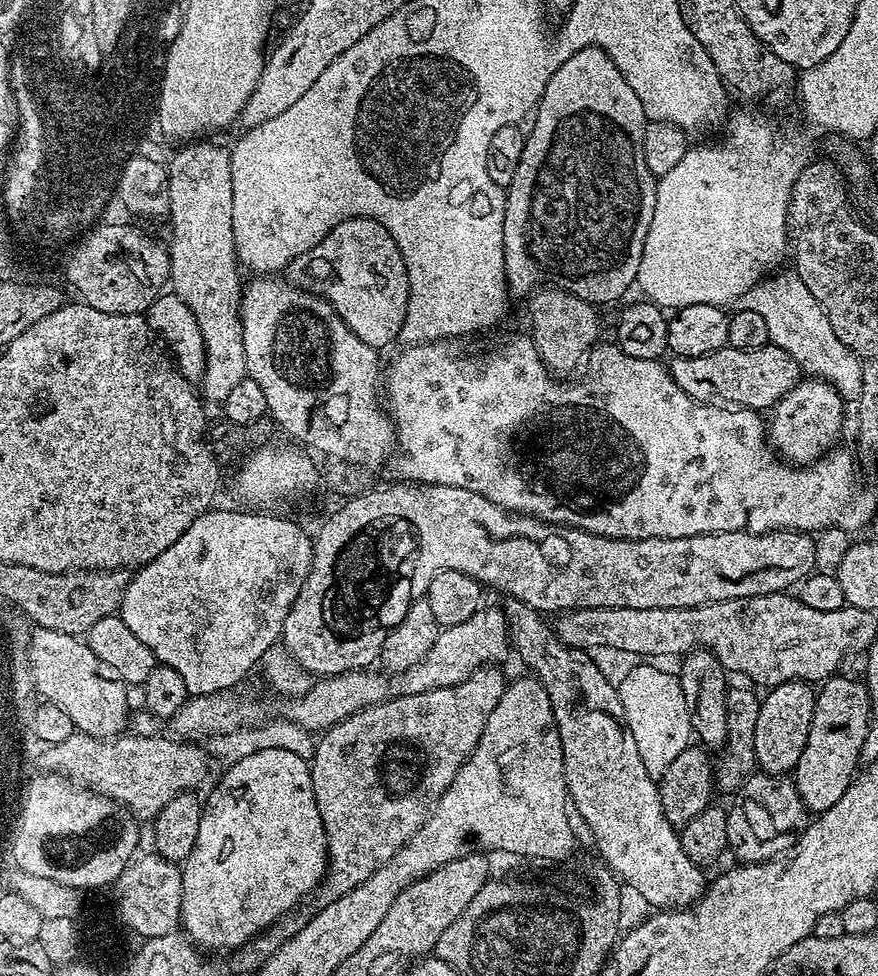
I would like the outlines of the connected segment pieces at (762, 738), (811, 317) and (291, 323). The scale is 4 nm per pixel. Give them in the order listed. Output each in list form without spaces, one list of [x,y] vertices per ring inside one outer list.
[[[802,680],[782,682],[776,688],[763,693],[758,710],[758,722],[754,725],[754,754],[756,766],[772,776],[795,773],[798,758],[806,750],[806,738],[810,738],[810,722],[814,722],[814,706],[817,689]]]
[[[794,270],[784,271],[765,276],[745,296],[740,297],[739,307],[754,310],[754,314],[762,314],[762,318],[766,318],[769,341],[786,350],[786,354],[790,354],[809,377],[828,381],[845,401],[855,401],[862,390],[862,366],[858,358],[849,348],[842,346],[818,298],[806,290],[806,282],[802,282]]]
[[[260,274],[255,278],[257,280],[252,280],[249,284],[247,281],[243,285],[240,297],[240,321],[242,322],[244,345],[246,346],[247,379],[258,382],[258,386],[262,386],[262,394],[266,394],[268,416],[271,419],[276,419],[296,439],[293,441],[297,445],[303,446],[308,450],[317,448],[322,455],[333,456],[333,461],[347,462],[352,466],[355,466],[355,464],[380,464],[384,459],[387,461],[393,455],[394,449],[397,447],[397,442],[396,425],[393,424],[391,415],[389,415],[385,405],[382,403],[381,389],[380,392],[376,389],[379,384],[380,387],[382,384],[382,364],[380,368],[381,353],[377,349],[370,347],[366,342],[362,342],[362,338],[358,338],[358,334],[354,334],[354,330],[350,330],[350,326],[346,326],[346,322],[334,310],[332,303],[315,291],[305,290],[300,286],[291,288],[286,281],[280,280],[284,278],[277,278],[272,274]]]

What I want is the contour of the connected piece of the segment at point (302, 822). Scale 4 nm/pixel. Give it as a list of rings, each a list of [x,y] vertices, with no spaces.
[[[267,748],[246,754],[246,758],[241,760],[231,761],[227,767],[224,777],[213,786],[208,800],[206,796],[203,801],[204,813],[202,814],[202,822],[198,822],[198,838],[194,841],[194,850],[190,850],[187,860],[183,861],[180,873],[182,878],[182,914],[180,915],[182,931],[195,947],[207,950],[212,954],[231,954],[243,944],[249,944],[254,936],[259,936],[276,921],[293,911],[301,902],[307,901],[304,899],[307,896],[309,899],[315,893],[325,872],[328,871],[328,835],[322,826],[322,818],[318,814],[309,761],[303,760],[290,750]]]

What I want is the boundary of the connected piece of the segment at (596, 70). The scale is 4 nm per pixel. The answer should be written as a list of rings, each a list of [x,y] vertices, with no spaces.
[[[583,48],[578,50],[546,82],[546,90],[531,117],[532,129],[527,129],[522,150],[522,162],[518,162],[518,170],[514,173],[514,182],[506,189],[504,201],[504,257],[506,258],[506,278],[508,290],[513,297],[527,298],[541,286],[565,288],[570,294],[582,298],[590,305],[601,306],[624,296],[636,283],[638,262],[642,262],[642,246],[646,242],[646,234],[650,230],[650,218],[654,218],[654,202],[656,201],[656,185],[658,177],[646,166],[646,158],[642,154],[642,134],[646,117],[642,110],[642,102],[638,102],[638,94],[630,90],[630,82],[622,78],[622,74],[614,66],[614,62],[600,48]]]

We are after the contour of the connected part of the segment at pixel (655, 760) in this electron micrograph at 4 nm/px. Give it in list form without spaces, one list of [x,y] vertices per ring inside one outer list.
[[[652,662],[633,664],[636,665],[618,680],[624,723],[628,725],[630,734],[634,734],[634,743],[638,745],[638,754],[642,754],[646,770],[653,778],[659,778],[670,762],[674,762],[674,758],[693,743],[690,710],[686,706],[680,677],[675,671],[663,672]]]

